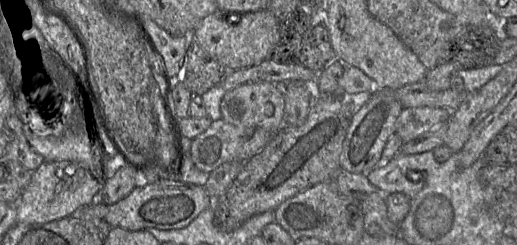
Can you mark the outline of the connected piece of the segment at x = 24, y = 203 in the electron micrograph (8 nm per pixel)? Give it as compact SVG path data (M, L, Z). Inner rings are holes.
M44 161L32 174L31 181L22 190L17 204L17 223L43 224L71 216L81 208L97 202L105 177L96 178L85 164Z

